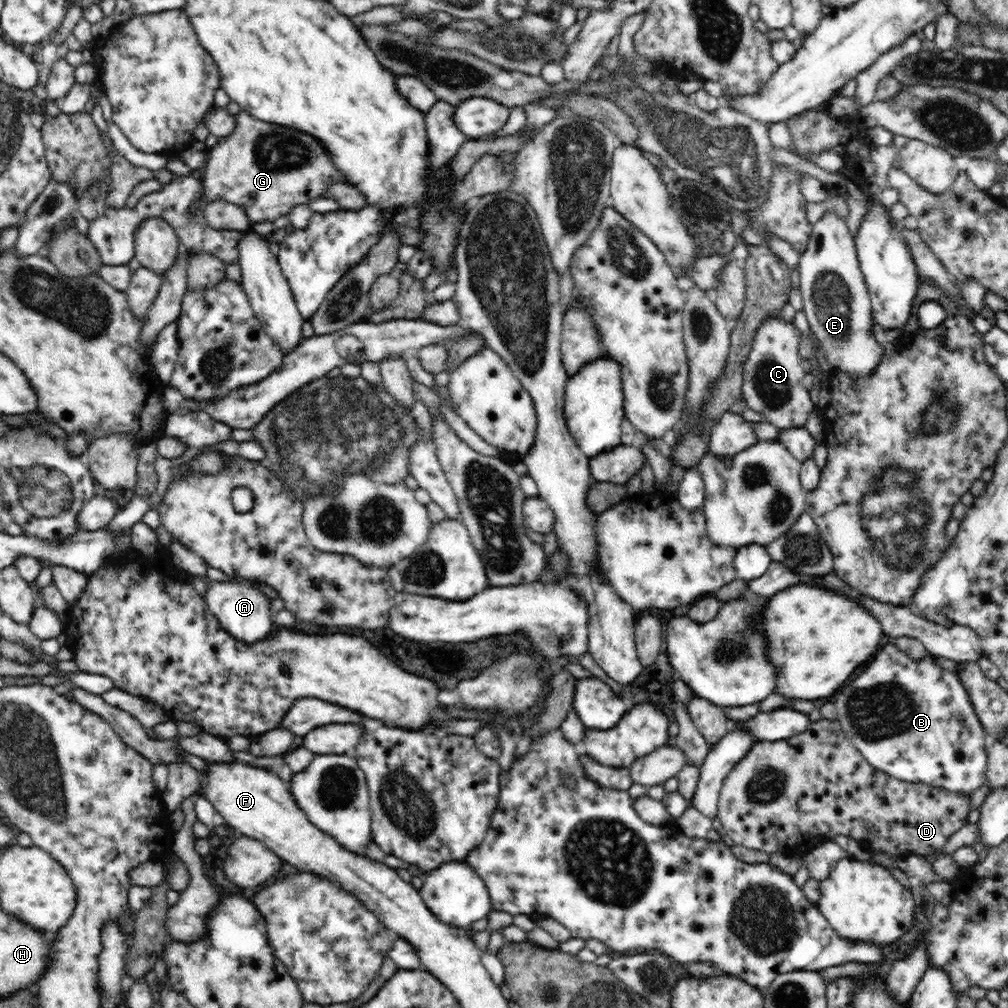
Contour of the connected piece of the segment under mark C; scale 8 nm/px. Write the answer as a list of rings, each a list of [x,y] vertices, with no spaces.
[[[769,316],[760,326],[752,342],[752,348],[744,360],[744,378],[742,378],[741,393],[748,407],[765,416],[766,421],[779,428],[802,428],[808,422],[810,414],[814,412],[814,402],[811,400],[810,392],[804,387],[804,376],[806,371],[802,367],[799,347],[802,334],[795,324],[786,323],[780,316]]]

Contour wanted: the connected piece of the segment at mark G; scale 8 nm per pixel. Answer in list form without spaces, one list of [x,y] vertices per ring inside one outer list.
[[[245,109],[234,119],[234,132],[218,137],[217,143],[206,152],[206,166],[200,170],[202,192],[192,206],[196,211],[202,211],[207,202],[222,199],[244,207],[251,223],[272,222],[278,216],[287,215],[293,206],[308,205],[315,198],[327,198],[325,192],[329,184],[344,182],[321,142],[311,134],[262,122],[247,114]]]

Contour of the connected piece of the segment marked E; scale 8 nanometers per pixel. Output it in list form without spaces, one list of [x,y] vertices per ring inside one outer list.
[[[827,211],[812,224],[812,234],[806,250],[799,256],[797,269],[800,272],[803,311],[831,371],[847,372],[851,380],[874,372],[882,362],[884,347],[873,334],[870,294],[859,268],[854,236],[847,221]]]

